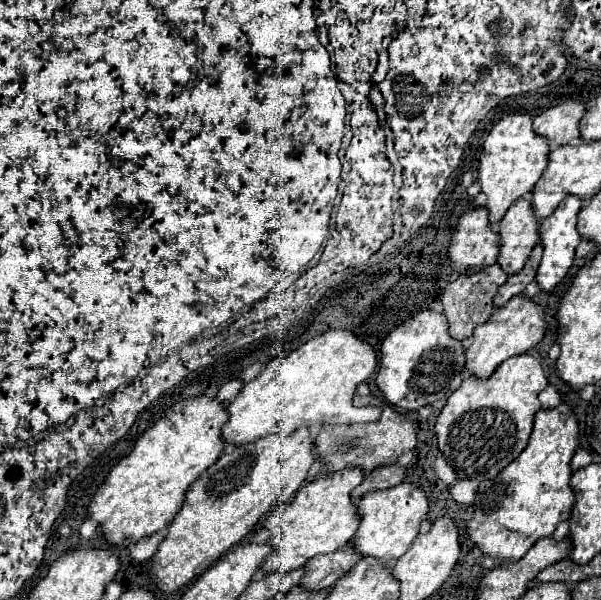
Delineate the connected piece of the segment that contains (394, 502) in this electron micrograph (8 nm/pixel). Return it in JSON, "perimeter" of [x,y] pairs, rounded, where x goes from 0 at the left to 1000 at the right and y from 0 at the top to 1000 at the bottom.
{"perimeter":[[[669,803],[662,810],[642,817],[612,820],[596,837],[596,853],[602,860],[599,880],[589,890],[589,907],[602,920],[602,927],[622,927],[636,937],[662,933],[699,890],[699,873],[712,857],[712,830],[702,810],[686,803]]]}

